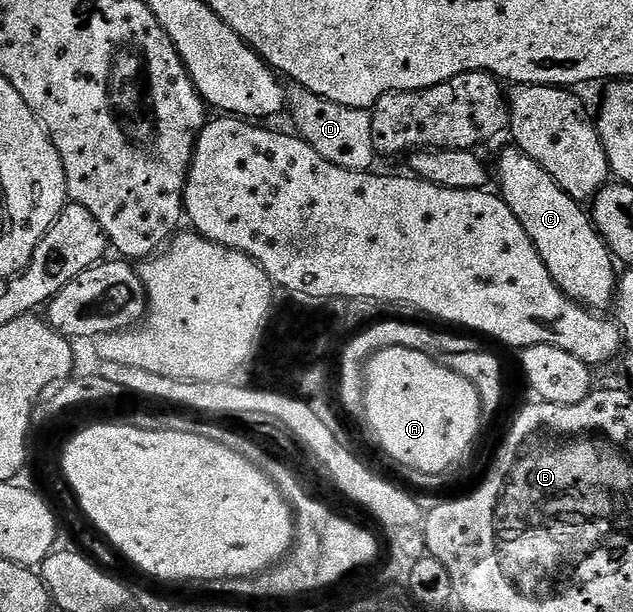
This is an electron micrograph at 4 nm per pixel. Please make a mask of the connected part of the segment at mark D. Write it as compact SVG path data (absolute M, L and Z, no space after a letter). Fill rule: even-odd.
M294 84L289 87L287 93L288 112L292 114L292 120L296 126L295 131L299 137L305 139L308 145L314 149L318 155L323 156L329 163L344 167L345 170L369 171L376 151L371 142L371 113L364 109L350 109L344 105L328 101L326 98L318 97L303 86Z

